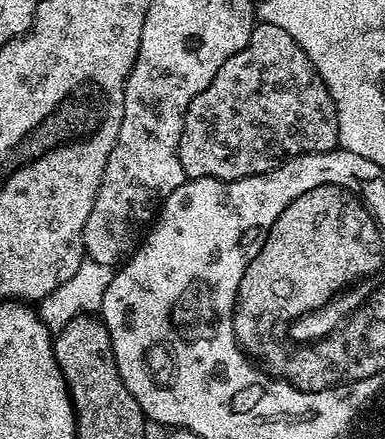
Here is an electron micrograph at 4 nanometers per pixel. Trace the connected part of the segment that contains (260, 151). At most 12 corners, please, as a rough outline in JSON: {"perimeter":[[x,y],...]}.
{"perimeter":[[258,22],[191,101],[186,179],[338,150],[307,53]]}

